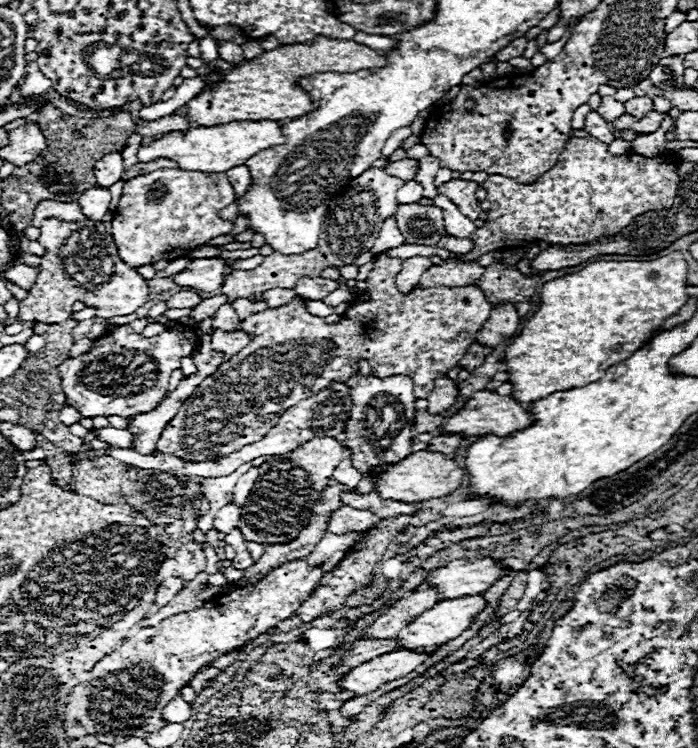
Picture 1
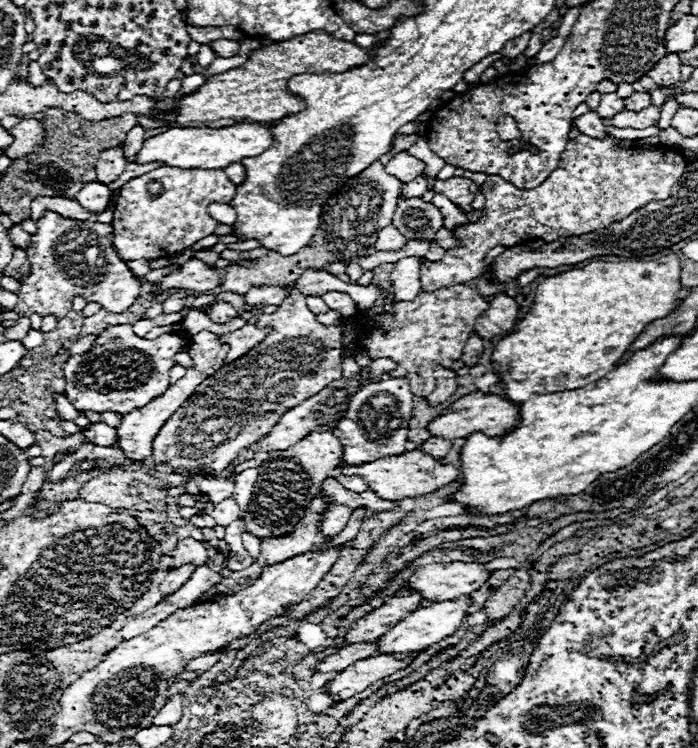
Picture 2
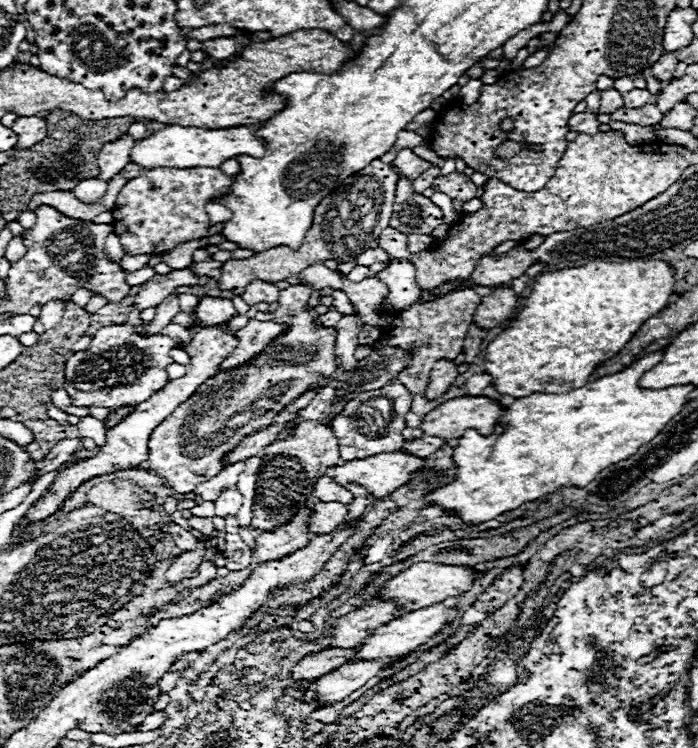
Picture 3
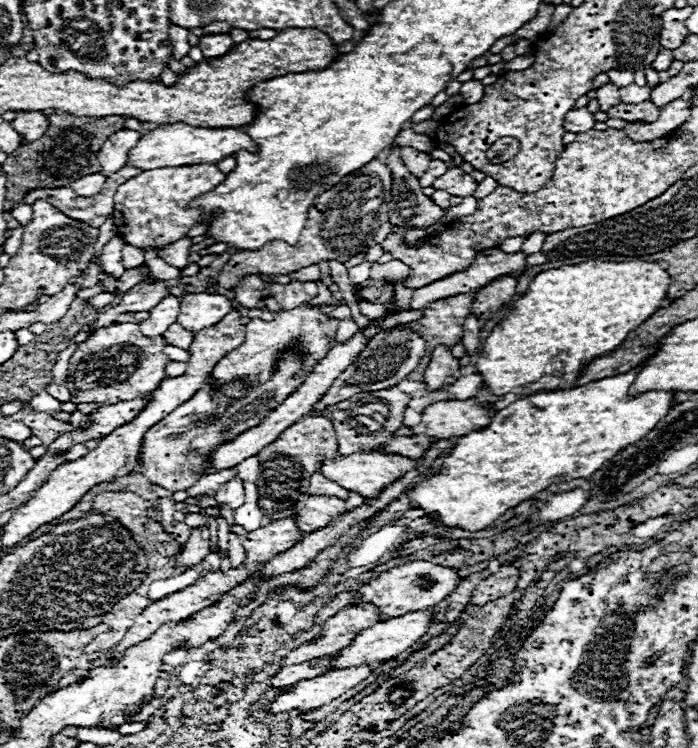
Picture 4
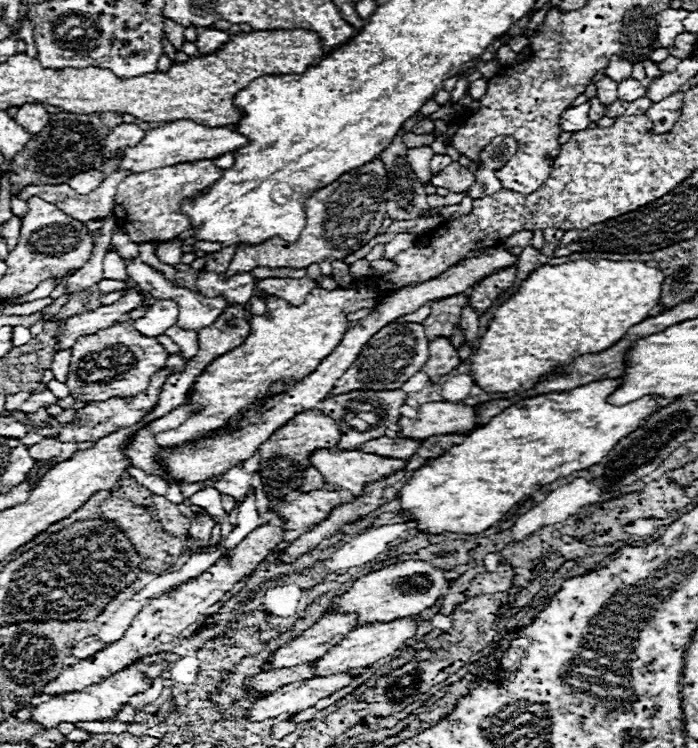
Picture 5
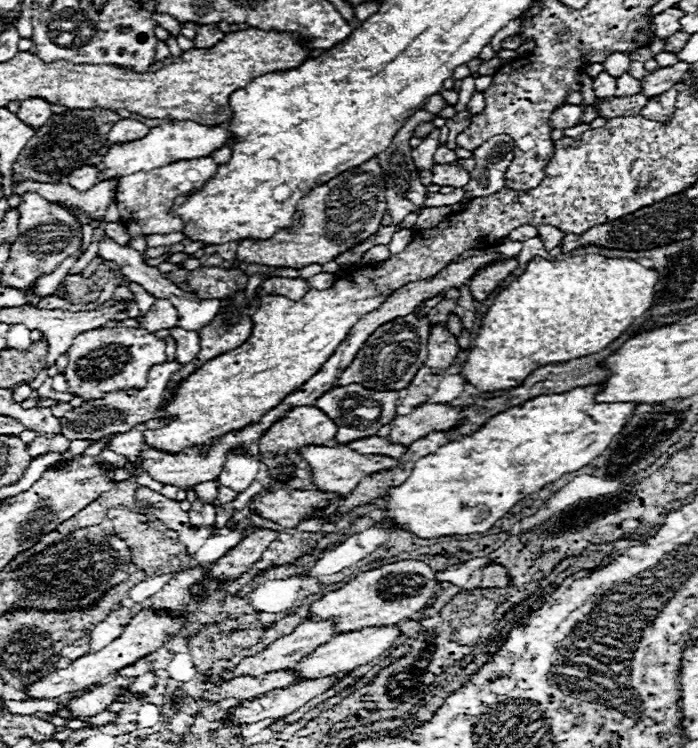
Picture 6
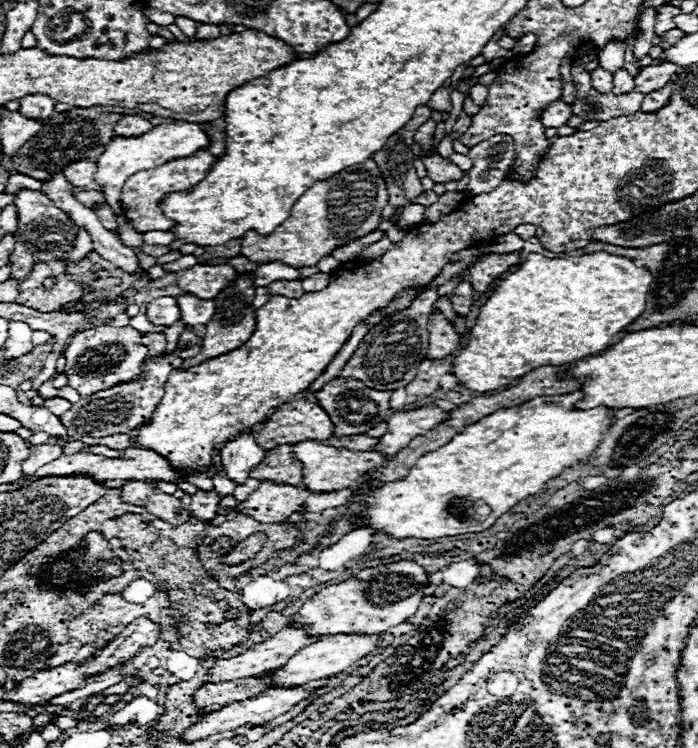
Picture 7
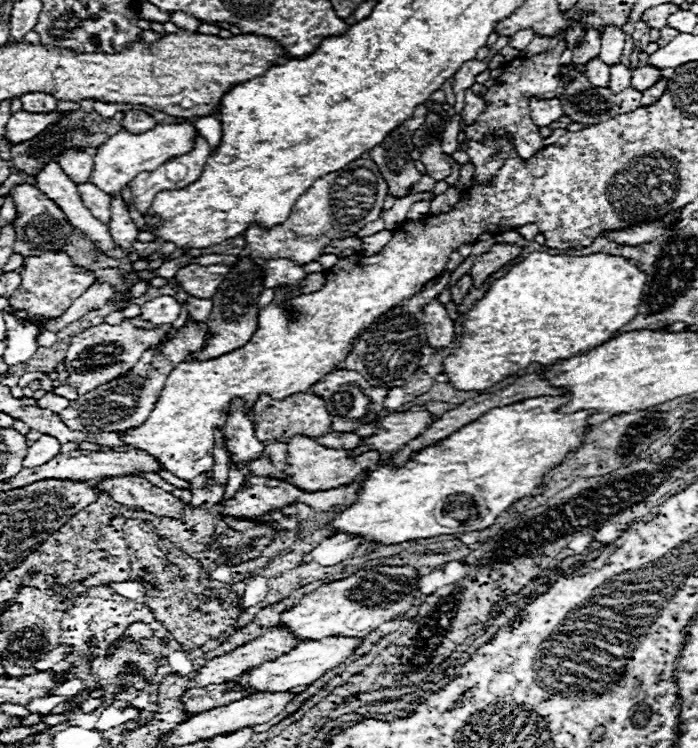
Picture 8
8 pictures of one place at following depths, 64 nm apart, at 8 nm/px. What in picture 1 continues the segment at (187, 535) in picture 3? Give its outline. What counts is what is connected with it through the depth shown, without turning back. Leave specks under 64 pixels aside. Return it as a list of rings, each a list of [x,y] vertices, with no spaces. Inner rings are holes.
[[[188,542],[176,550],[176,576],[184,578],[184,586],[202,570],[206,570],[206,556],[200,544]]]

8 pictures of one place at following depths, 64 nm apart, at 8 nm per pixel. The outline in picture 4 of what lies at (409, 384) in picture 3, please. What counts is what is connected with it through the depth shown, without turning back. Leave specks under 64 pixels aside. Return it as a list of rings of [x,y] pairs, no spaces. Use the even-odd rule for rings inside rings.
[[[474,292],[436,300],[424,308],[424,318],[402,326],[418,330],[426,338],[426,356],[422,358],[418,370],[412,372],[408,380],[424,380],[424,370],[430,362],[430,354],[438,344],[452,348],[458,342],[458,338],[462,338],[464,320],[472,310],[472,300]]]

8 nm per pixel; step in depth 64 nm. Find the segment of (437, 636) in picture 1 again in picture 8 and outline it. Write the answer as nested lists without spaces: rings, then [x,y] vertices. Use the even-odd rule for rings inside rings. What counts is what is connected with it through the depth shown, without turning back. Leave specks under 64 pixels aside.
[[[328,636],[322,640],[304,640],[296,648],[292,648],[292,652],[276,660],[268,660],[260,664],[258,668],[244,672],[242,676],[236,678],[236,682],[240,688],[256,688],[256,692],[288,692],[296,686],[306,686],[318,680],[320,676],[326,674],[326,670],[342,664],[354,652],[358,644],[360,644],[358,638],[348,638],[348,636]]]

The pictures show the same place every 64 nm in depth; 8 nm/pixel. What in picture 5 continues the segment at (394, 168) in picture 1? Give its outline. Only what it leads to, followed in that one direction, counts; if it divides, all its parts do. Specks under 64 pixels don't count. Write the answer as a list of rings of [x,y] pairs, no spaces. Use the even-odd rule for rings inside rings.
[[[420,146],[420,148],[410,148],[408,150],[408,160],[410,160],[410,166],[412,170],[418,174],[421,182],[428,184],[432,174],[430,174],[430,160],[432,160],[434,152],[432,152],[432,146]]]

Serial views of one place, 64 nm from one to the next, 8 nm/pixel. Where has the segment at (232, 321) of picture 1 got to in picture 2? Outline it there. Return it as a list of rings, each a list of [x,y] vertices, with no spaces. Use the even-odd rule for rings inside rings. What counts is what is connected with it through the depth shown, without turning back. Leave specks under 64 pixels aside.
[[[216,302],[216,304],[212,304],[210,310],[208,310],[206,314],[208,314],[208,316],[212,318],[212,322],[216,322],[216,324],[220,324],[220,322],[228,322],[230,318],[238,316],[238,312],[234,310],[234,306],[228,304],[228,302]]]

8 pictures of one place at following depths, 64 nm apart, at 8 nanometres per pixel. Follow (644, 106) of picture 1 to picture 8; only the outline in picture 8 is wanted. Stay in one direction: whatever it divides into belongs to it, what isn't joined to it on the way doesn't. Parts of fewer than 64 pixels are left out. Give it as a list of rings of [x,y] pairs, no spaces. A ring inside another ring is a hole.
[[[612,64],[608,88],[612,88],[614,92],[622,92],[624,88],[630,88],[630,78],[632,78],[630,68],[626,68],[624,64]]]

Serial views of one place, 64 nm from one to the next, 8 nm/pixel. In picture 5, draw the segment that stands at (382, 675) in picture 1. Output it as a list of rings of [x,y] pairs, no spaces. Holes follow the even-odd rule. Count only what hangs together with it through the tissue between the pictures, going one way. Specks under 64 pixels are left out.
[[[332,674],[288,684],[288,688],[278,688],[276,692],[270,692],[268,696],[256,700],[246,710],[246,718],[250,722],[260,722],[282,714],[296,714],[300,710],[306,710],[308,706],[314,706],[320,698],[348,686],[352,678],[352,674]]]

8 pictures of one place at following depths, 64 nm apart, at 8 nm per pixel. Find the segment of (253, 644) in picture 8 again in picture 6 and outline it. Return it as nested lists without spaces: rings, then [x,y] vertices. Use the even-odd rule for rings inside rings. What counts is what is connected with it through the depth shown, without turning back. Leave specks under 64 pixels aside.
[[[308,620],[308,622],[300,624],[300,626],[296,626],[294,632],[290,632],[286,636],[280,636],[278,640],[268,644],[262,652],[258,652],[254,656],[248,656],[248,658],[242,658],[230,670],[222,670],[222,680],[236,678],[236,676],[260,676],[260,672],[276,672],[276,668],[292,668],[292,664],[296,664],[302,656],[312,652],[316,646],[328,642],[332,636],[336,636],[336,632],[334,632],[334,624],[330,620],[328,622],[312,622],[312,620]]]

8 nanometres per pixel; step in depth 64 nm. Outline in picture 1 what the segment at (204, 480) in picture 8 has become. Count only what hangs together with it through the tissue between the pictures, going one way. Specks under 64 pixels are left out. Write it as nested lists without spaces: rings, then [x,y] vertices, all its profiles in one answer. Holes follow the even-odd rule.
[[[176,576],[166,578],[166,580],[160,584],[158,592],[156,592],[156,608],[168,604],[168,602],[182,590],[182,584],[184,584],[182,578],[176,578]]]

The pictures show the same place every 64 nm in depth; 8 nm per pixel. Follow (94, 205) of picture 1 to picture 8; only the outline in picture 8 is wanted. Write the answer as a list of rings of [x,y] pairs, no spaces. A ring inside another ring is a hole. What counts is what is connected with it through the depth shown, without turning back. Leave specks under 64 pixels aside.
[[[68,150],[68,152],[62,152],[58,156],[58,162],[60,166],[64,168],[64,172],[68,172],[70,180],[76,182],[76,184],[82,184],[82,182],[88,182],[90,180],[90,174],[92,174],[92,156],[84,150]]]

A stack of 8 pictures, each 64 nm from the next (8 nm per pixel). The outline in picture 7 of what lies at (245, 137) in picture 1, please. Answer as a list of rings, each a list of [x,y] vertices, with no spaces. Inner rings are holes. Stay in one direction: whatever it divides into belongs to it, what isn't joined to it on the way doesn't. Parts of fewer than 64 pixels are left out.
[[[194,122],[160,124],[160,126],[154,126],[148,134],[136,136],[136,138],[114,136],[110,140],[108,148],[104,148],[104,152],[100,154],[100,160],[96,160],[94,182],[104,190],[106,202],[110,204],[112,212],[116,214],[120,210],[120,196],[122,196],[122,188],[124,188],[124,182],[128,180],[128,176],[132,176],[140,170],[158,168],[174,158],[192,156],[198,148],[208,148],[208,144],[210,144],[210,140],[208,140],[206,132],[202,130],[200,124],[194,124]]]

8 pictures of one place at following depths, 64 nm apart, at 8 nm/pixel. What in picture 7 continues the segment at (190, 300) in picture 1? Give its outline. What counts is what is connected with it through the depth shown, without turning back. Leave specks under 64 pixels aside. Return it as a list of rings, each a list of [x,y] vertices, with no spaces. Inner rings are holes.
[[[162,296],[146,304],[146,316],[156,326],[172,326],[180,318],[180,308],[172,296]]]

